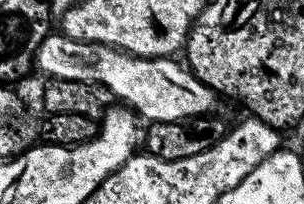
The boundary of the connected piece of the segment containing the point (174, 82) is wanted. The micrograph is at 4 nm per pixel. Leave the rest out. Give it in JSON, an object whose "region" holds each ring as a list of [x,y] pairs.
{"region":[[[61,32],[45,35],[37,53],[36,69],[45,72],[48,77],[71,80],[75,82],[94,82],[103,84],[113,95],[117,96],[134,113],[147,119],[147,122],[179,122],[186,121],[187,116],[195,116],[209,111],[217,100],[216,93],[194,77],[193,73],[182,63],[177,64],[172,57],[139,58],[120,51],[116,47],[92,43],[79,43]]]}

